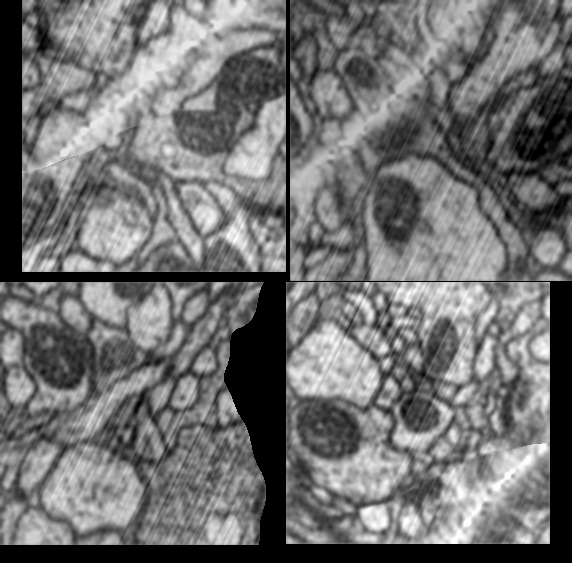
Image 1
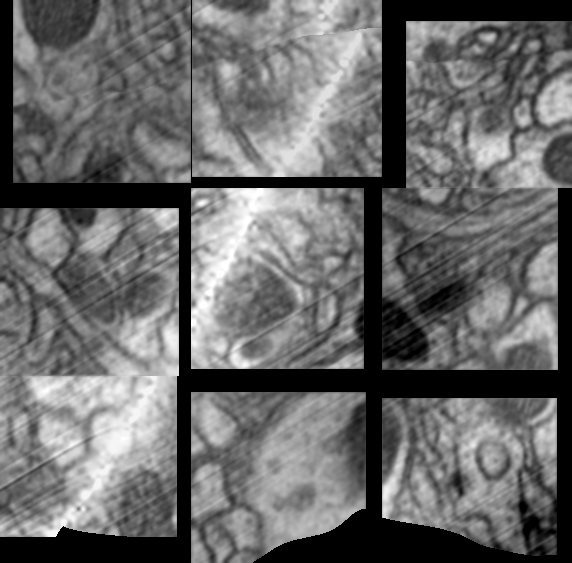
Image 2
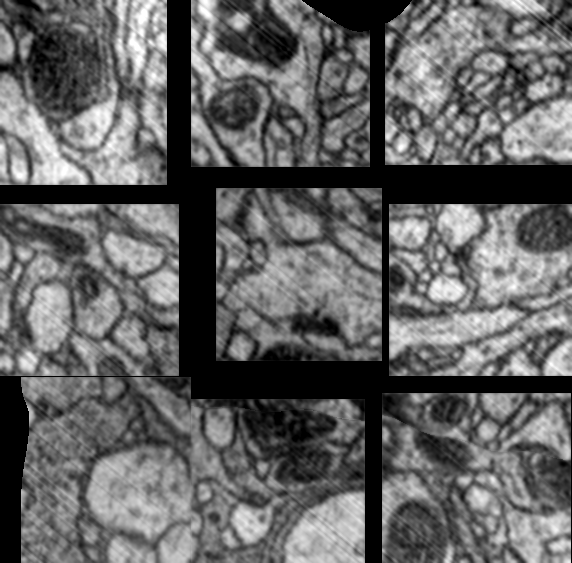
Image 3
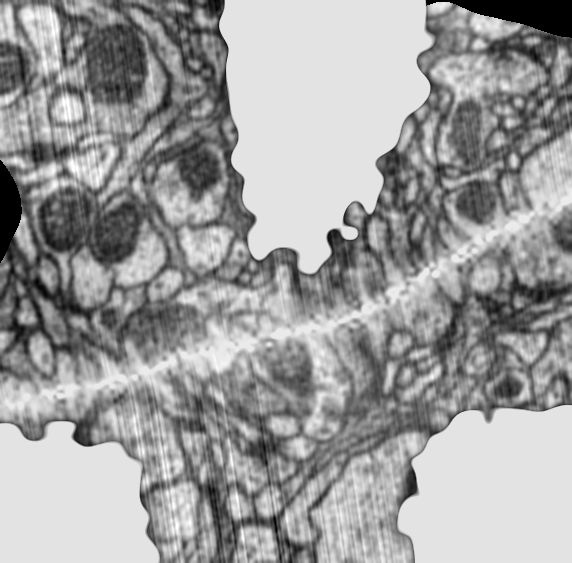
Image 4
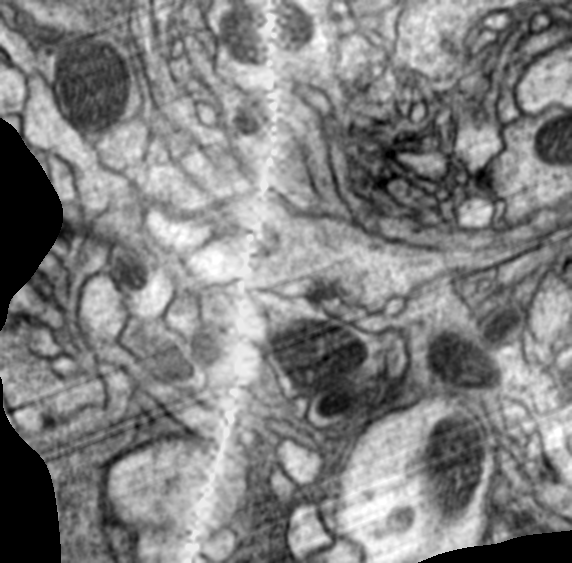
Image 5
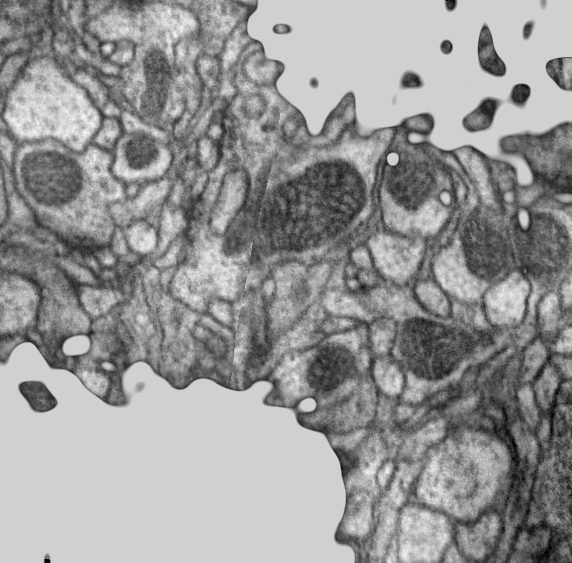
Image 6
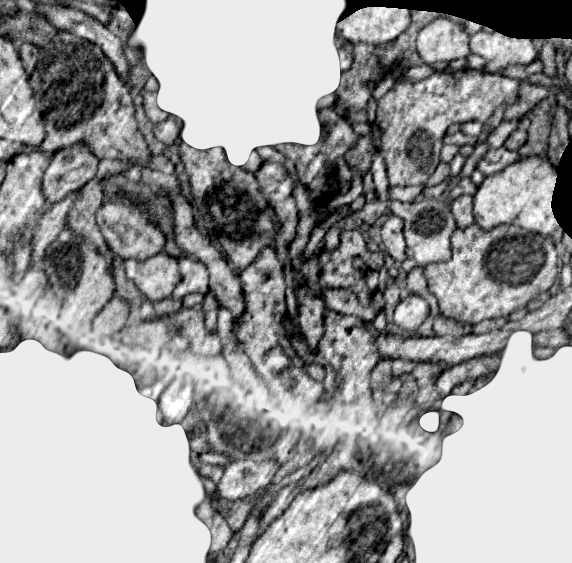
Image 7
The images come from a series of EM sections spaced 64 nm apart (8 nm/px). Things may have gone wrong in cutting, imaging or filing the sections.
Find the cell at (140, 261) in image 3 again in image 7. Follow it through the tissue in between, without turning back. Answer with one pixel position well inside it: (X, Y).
(128, 230)

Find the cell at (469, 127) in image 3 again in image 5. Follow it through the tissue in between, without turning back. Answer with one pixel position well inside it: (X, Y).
(474, 82)

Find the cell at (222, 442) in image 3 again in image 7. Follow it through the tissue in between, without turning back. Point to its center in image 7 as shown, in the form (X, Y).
(175, 404)

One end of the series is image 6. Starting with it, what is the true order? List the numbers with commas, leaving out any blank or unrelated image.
6, 4, 1, 7, 2, 5, 3

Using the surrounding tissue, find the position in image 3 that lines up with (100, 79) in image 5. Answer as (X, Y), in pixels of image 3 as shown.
(69, 68)

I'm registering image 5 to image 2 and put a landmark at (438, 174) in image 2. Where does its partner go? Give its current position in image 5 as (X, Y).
(435, 180)

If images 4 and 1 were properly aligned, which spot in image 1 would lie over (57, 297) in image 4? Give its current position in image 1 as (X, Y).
(176, 342)

